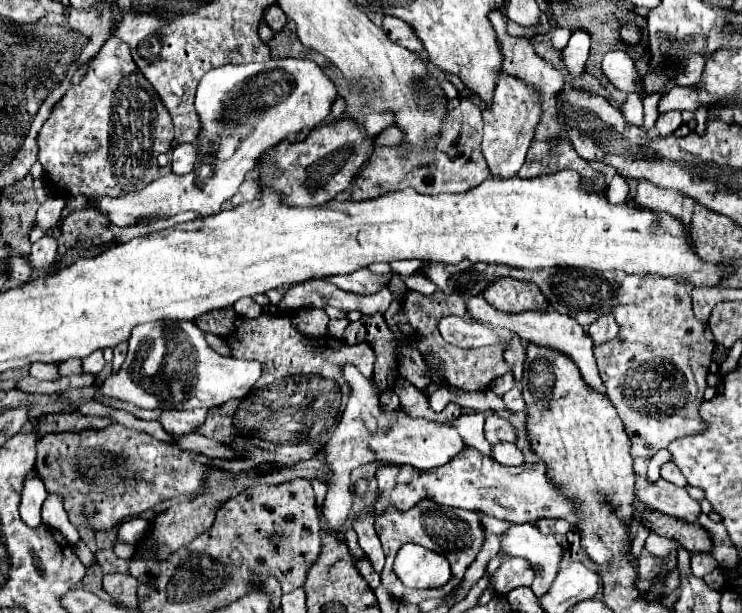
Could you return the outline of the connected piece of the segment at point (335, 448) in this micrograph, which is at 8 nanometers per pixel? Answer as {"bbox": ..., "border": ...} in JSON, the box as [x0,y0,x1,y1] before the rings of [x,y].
{"bbox":[323,364,467,532],"border":[[[353,364],[343,366],[343,376],[349,384],[349,400],[341,422],[337,424],[331,440],[325,444],[325,460],[331,468],[329,492],[323,502],[323,518],[327,520],[325,526],[331,532],[337,532],[339,526],[347,520],[347,514],[353,506],[351,494],[351,480],[349,474],[359,464],[367,464],[373,460],[391,462],[391,464],[409,464],[419,470],[431,470],[437,466],[447,464],[455,458],[467,444],[461,440],[459,432],[451,426],[439,426],[425,418],[409,418],[401,408],[397,410],[383,410],[379,400],[379,390],[371,378],[363,376]]]}

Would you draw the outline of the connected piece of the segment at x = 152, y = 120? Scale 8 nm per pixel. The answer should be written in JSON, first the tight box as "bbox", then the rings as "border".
{"bbox":[37,38,173,196],"border":[[[107,38],[107,42],[103,44],[103,48],[99,50],[99,54],[91,60],[91,70],[87,70],[85,78],[77,84],[71,86],[63,98],[53,106],[51,116],[47,118],[47,122],[43,124],[39,136],[37,136],[37,144],[39,144],[39,162],[45,168],[47,180],[51,180],[51,186],[57,186],[61,190],[67,190],[67,194],[87,194],[87,196],[115,196],[115,194],[125,194],[129,190],[135,190],[133,182],[151,182],[153,176],[157,174],[157,156],[161,152],[169,152],[171,150],[171,142],[173,142],[173,122],[171,116],[167,114],[161,98],[155,94],[155,88],[145,80],[145,76],[139,72],[137,64],[131,58],[131,50],[125,42],[121,42],[119,38]]]}

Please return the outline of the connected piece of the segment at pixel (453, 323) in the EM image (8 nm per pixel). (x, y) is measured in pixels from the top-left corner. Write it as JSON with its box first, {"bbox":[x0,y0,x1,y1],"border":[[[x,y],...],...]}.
{"bbox":[439,316,499,348],"border":[[[445,316],[439,322],[439,332],[445,342],[459,348],[481,348],[499,342],[499,336],[491,330],[491,326],[461,316]]]}

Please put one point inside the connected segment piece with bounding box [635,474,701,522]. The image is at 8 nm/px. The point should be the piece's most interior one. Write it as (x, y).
(662, 495)

